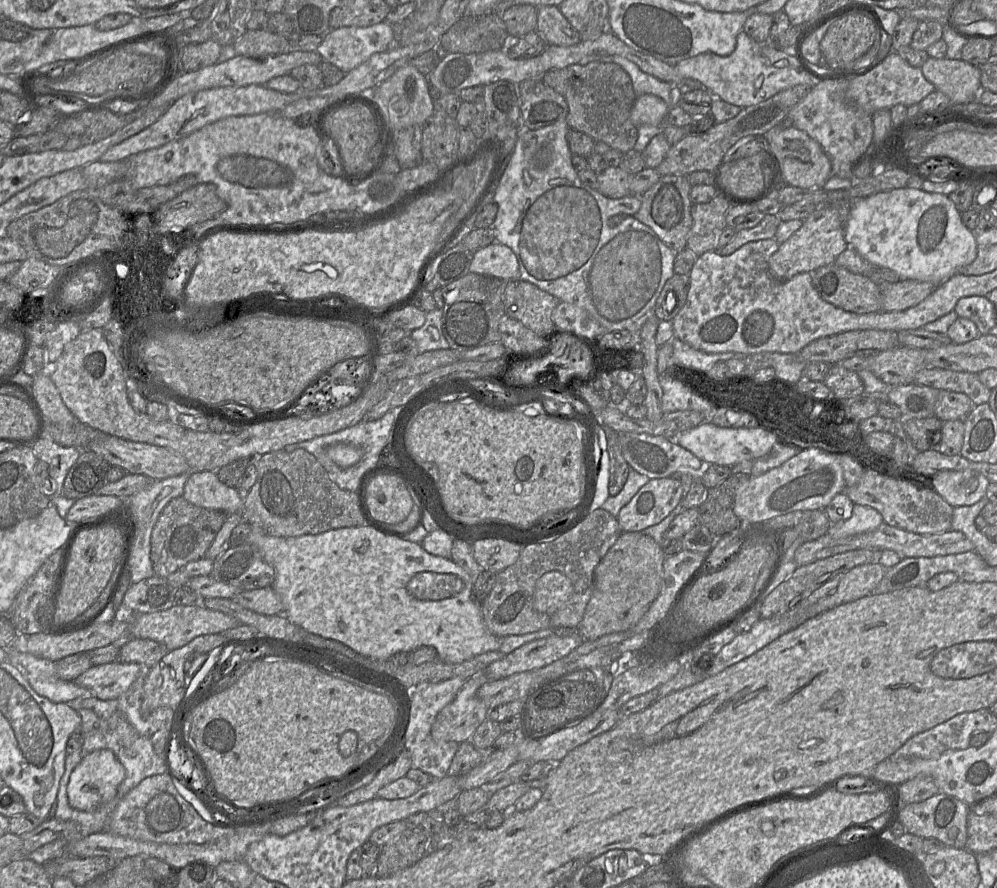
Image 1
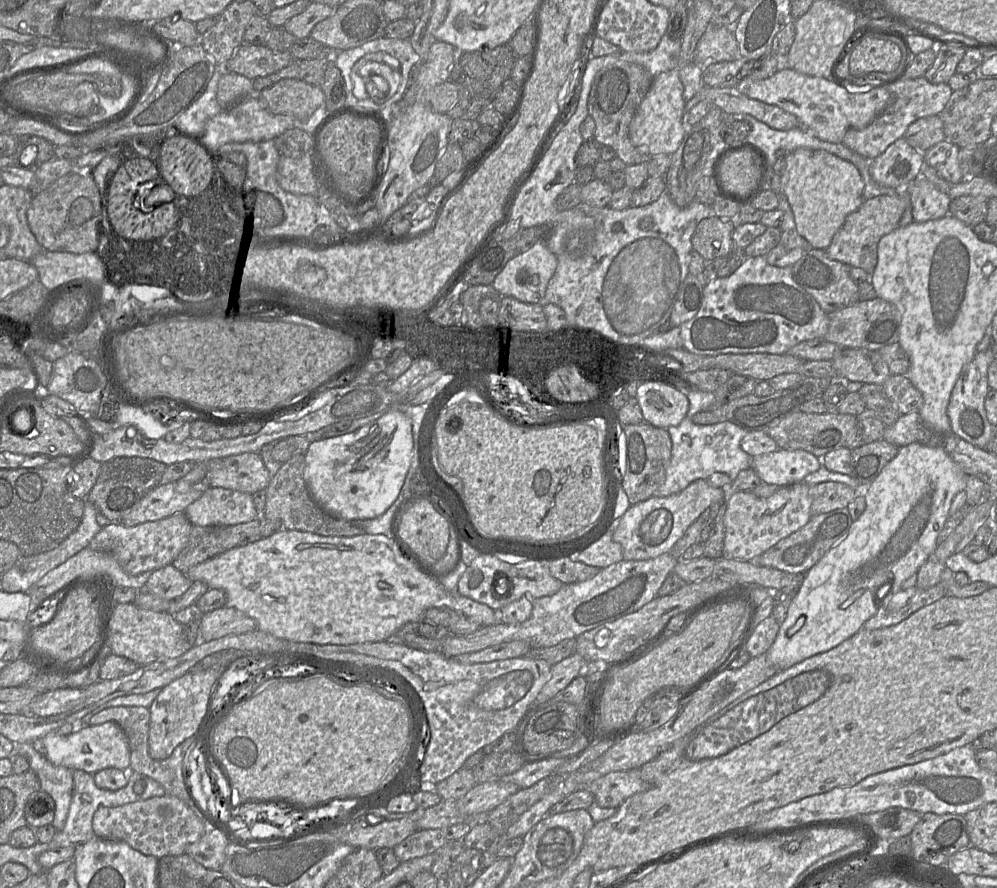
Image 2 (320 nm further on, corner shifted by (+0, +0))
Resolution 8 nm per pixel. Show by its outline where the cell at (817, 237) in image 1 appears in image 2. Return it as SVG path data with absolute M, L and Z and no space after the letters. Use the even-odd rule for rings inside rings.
M906 187L897 195L880 195L864 200L858 210L849 214L826 248L827 255L849 267L858 267L871 274L877 264L879 240L899 227L899 221L906 208Z

